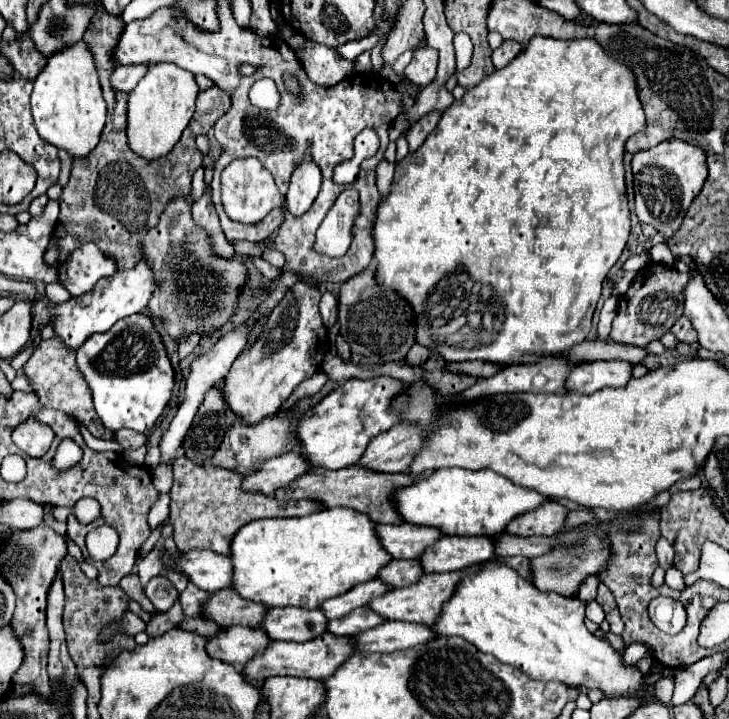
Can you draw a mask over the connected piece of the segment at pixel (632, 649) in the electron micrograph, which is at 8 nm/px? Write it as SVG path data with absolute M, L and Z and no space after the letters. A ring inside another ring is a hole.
M637 642L637 644L631 644L631 646L623 652L623 662L627 665L634 665L635 662L639 662L639 660L645 658L645 656L651 656L649 646Z

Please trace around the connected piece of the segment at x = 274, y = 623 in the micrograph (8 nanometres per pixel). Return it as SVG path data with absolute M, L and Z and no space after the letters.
M269 608L263 630L271 640L307 642L327 632L327 618L323 610L307 608Z

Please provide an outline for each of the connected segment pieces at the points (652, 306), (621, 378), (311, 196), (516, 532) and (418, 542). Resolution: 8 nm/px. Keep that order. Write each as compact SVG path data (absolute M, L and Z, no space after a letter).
M657 264L655 267L650 272L649 281L656 280L656 292L652 292L653 294L649 292L649 296L639 296L641 284L639 284L639 280L633 280L629 290L623 296L619 296L617 318L613 320L613 328L609 334L615 342L645 348L651 340L657 340L665 332L669 332L669 328L675 324L675 320L683 314L683 284L689 280L688 273L681 273L662 264Z
M595 360L577 366L567 378L565 388L579 394L593 394L605 386L625 386L633 378L633 364L625 360Z
M306 155L295 166L295 170L291 174L289 190L285 194L291 214L301 216L303 212L307 212L307 208L311 208L313 200L317 198L319 186L321 186L321 170L315 164L315 160L310 155Z
M547 502L543 508L535 512L527 512L527 516L519 516L507 526L507 532L513 536L553 536L567 522L569 510L559 502Z
M407 522L399 526L381 524L377 526L377 532L383 546L387 548L387 552L391 552L393 558L421 558L425 548L433 546L445 536L439 528L417 526Z

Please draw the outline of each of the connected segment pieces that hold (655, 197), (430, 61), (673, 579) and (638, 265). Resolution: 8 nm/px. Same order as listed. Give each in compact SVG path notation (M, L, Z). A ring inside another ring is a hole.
M665 140L649 150L637 150L631 160L633 188L635 188L635 212L643 224L651 224L669 238L679 226L691 200L703 188L707 178L707 164L703 148L691 146L683 140Z
M417 48L413 52L413 60L411 64L405 68L405 76L417 84L417 86L427 86L431 84L431 80L435 78L435 70L437 70L437 60L439 60L439 52L435 48Z
M669 568L665 574L665 584L673 590L683 590L685 582L683 582L683 574L677 568Z
M649 252L627 258L625 264L621 266L621 270L623 270L623 272L637 272L637 270L641 270L641 268L645 266L645 262L649 262Z

